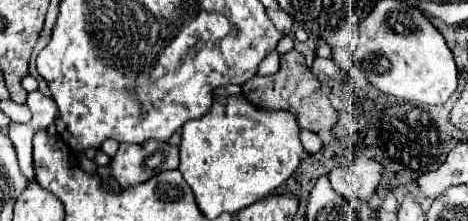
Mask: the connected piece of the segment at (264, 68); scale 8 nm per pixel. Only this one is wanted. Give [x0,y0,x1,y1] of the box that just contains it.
[256,51,278,77]

